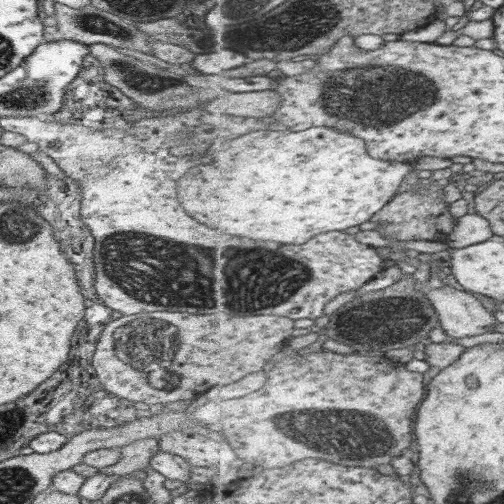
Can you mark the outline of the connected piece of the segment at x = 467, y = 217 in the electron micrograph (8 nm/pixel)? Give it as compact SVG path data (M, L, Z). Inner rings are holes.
M465 214L458 218L457 225L446 241L451 248L466 246L489 240L494 235L491 222L480 214Z

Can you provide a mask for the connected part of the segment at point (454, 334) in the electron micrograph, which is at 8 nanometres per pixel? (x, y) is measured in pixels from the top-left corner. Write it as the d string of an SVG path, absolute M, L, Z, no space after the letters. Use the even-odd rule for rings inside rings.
M444 285L425 290L425 296L435 309L439 323L446 335L451 338L467 338L495 332L493 312L483 302L473 297L473 293L456 290Z

